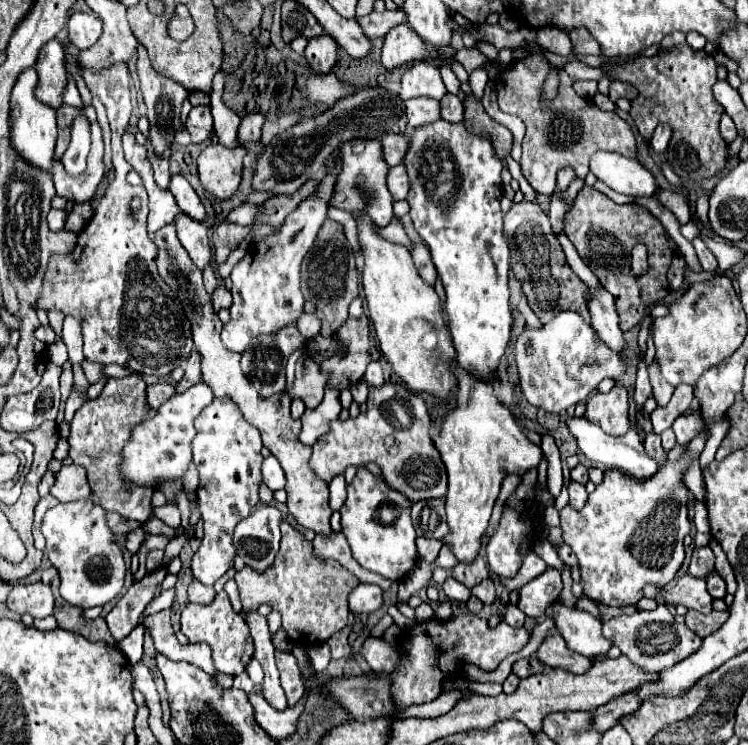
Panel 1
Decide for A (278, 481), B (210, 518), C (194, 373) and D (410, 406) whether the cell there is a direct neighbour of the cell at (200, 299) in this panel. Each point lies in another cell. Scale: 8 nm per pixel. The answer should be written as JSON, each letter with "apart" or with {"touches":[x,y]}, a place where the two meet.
{"A":{"touches":[281,468]},"B":{"touches":[243,416]},"C":{"touches":[201,363]},"D":{"touches":[315,471]}}

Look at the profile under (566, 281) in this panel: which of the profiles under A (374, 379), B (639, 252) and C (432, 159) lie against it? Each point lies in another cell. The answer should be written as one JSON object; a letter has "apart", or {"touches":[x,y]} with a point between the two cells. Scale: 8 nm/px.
{"A":"apart","B":"apart","C":{"touches":[507,244]}}

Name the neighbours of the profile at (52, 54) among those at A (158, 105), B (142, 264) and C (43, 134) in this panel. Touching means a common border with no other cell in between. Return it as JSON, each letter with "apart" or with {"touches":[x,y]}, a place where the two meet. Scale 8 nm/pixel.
{"A":"apart","B":{"touches":[63,45]},"C":{"touches":[35,91]}}

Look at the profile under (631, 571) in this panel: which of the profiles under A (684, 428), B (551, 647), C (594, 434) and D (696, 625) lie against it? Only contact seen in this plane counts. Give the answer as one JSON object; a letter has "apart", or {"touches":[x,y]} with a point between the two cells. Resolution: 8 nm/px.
{"A":{"touches":[694,436]},"B":"apart","C":{"touches":[630,474]},"D":"apart"}

